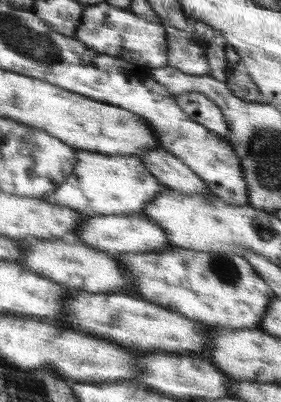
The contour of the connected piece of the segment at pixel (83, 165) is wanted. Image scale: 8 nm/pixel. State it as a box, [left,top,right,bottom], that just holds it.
[42,149,168,217]

